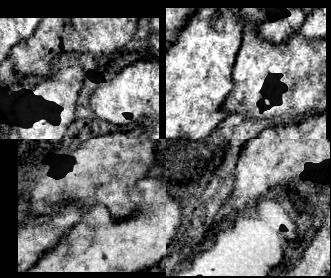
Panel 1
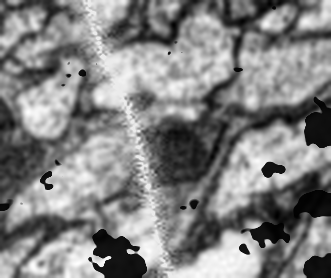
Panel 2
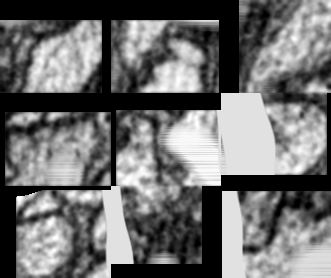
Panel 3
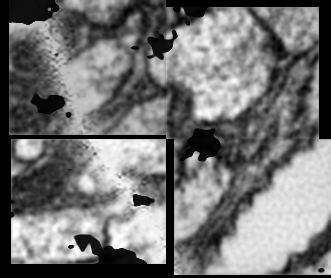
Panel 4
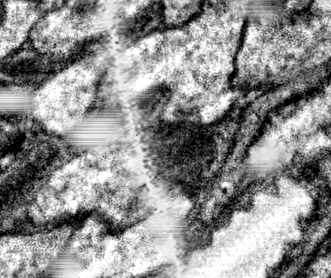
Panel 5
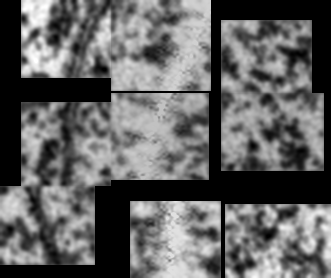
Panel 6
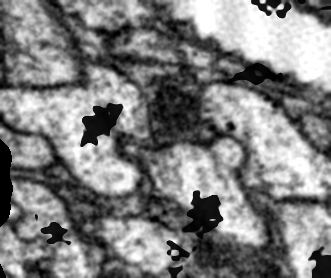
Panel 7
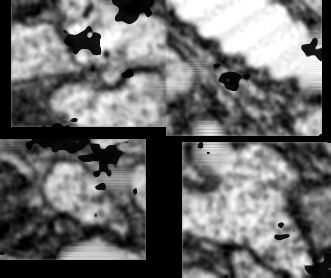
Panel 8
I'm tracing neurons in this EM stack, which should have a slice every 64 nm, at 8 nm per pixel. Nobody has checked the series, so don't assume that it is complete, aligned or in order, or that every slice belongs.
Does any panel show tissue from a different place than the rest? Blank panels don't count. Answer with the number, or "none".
6

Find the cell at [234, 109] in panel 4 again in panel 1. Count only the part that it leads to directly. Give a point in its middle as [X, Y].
[188, 84]

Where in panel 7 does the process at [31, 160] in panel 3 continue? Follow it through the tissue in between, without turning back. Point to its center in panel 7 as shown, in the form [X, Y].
[41, 51]

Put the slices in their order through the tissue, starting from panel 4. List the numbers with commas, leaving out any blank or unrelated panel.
4, 8, 7, 5, 1, 2, 3

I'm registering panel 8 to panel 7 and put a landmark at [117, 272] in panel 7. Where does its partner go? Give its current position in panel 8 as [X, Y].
[55, 230]

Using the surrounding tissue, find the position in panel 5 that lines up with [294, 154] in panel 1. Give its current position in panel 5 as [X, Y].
[294, 149]

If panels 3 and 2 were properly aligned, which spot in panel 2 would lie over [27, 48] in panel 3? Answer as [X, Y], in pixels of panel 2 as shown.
[221, 142]

